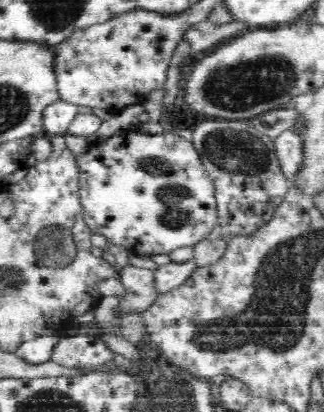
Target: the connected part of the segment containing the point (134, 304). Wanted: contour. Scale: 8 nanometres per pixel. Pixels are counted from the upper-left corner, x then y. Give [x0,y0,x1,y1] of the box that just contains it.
[115,265,159,317]

